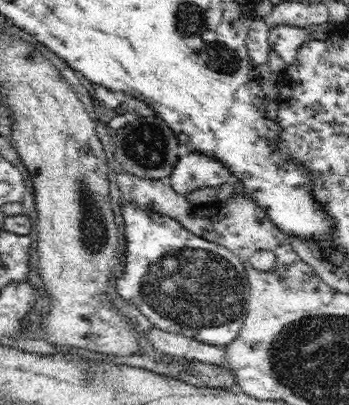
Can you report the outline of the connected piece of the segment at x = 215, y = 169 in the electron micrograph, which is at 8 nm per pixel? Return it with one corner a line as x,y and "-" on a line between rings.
181,148
178,162
170,176
172,188
178,194
188,194
204,187
219,187
224,183
236,183
236,176
206,153
194,153

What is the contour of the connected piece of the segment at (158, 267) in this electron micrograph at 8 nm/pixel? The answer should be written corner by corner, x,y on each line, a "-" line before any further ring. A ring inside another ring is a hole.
124,201
121,205
125,226
121,251
126,255
126,266
124,274
118,278
118,294
126,302
136,306
160,330
199,337
207,345
217,347
224,347
232,342
238,336
248,314
250,285
242,261
228,248
195,235
172,217
138,207
132,201

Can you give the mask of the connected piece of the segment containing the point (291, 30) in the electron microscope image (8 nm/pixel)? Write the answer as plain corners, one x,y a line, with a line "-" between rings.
274,25
269,28
269,45
271,50
280,55
280,58
290,64
296,60
298,49
310,40
310,27

